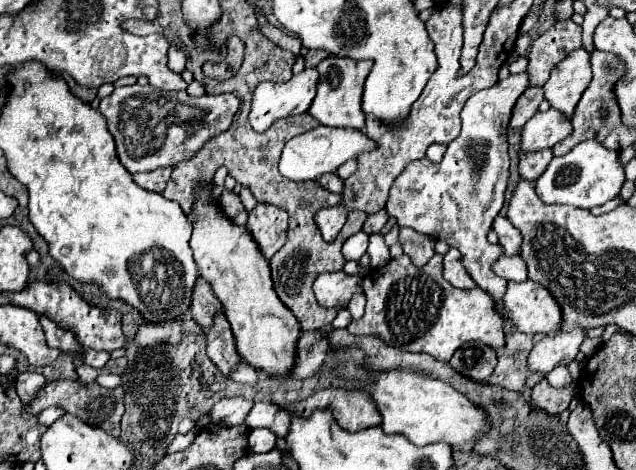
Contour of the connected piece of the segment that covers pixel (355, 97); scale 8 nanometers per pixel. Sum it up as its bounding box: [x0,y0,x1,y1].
[308,57,372,129]

